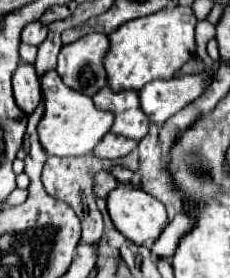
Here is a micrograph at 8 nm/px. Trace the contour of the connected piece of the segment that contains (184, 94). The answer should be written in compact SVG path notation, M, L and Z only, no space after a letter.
M206 73L184 75L180 79L174 77L170 81L150 81L138 91L140 107L148 115L150 123L164 123L198 99L208 83L210 77Z

